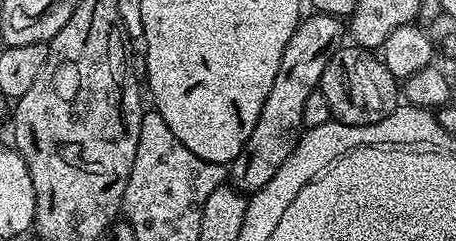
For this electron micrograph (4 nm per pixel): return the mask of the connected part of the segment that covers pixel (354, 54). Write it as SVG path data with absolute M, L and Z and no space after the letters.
M356 44L342 45L335 56L327 60L327 68L323 68L319 88L323 96L327 96L327 104L331 104L333 118L344 126L370 126L382 122L399 106L398 79L387 72L385 63L376 53L362 50Z

